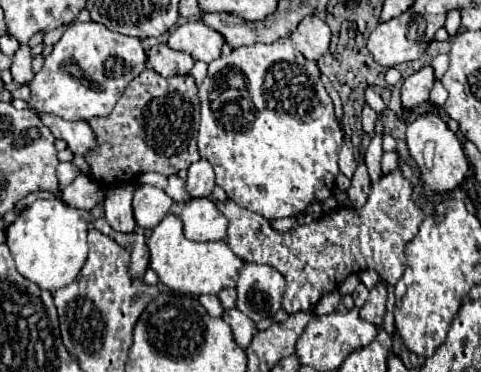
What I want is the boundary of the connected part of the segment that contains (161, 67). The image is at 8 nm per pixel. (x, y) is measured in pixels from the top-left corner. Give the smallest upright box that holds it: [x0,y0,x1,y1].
[148,44,194,76]

